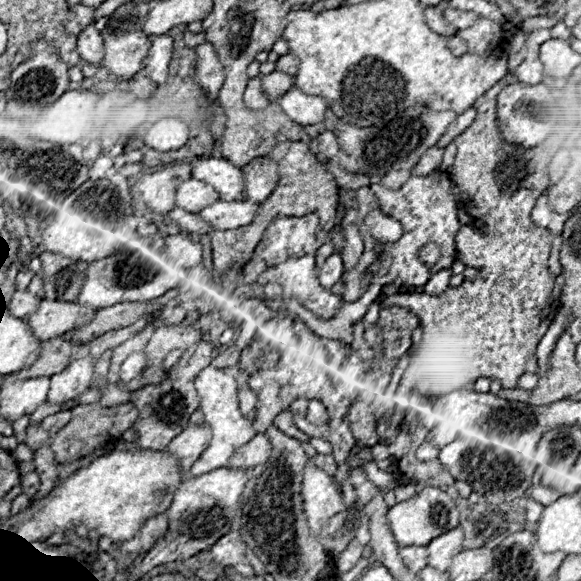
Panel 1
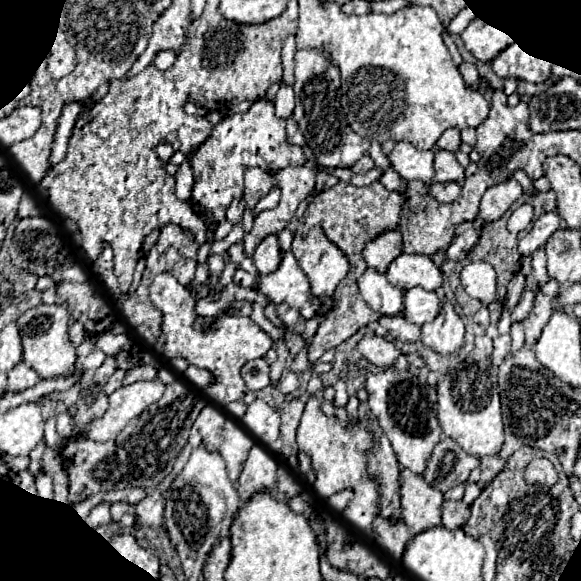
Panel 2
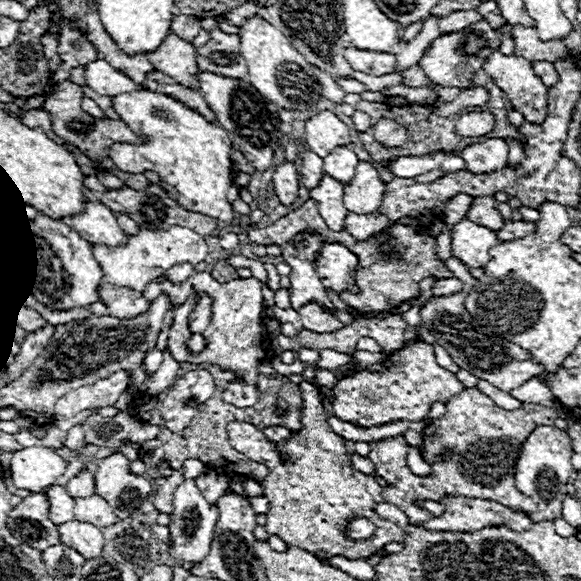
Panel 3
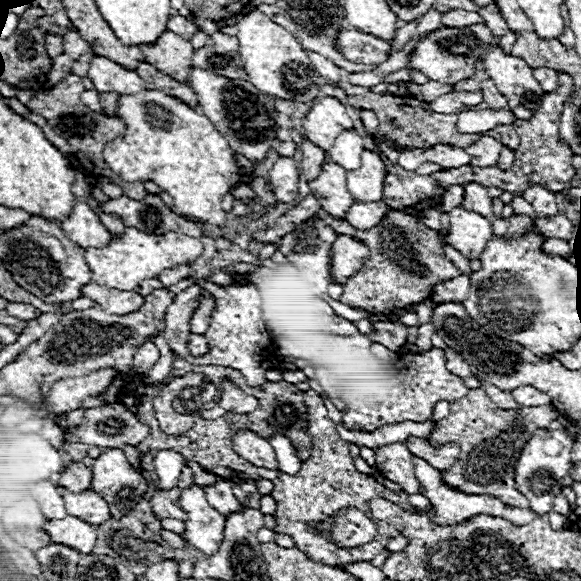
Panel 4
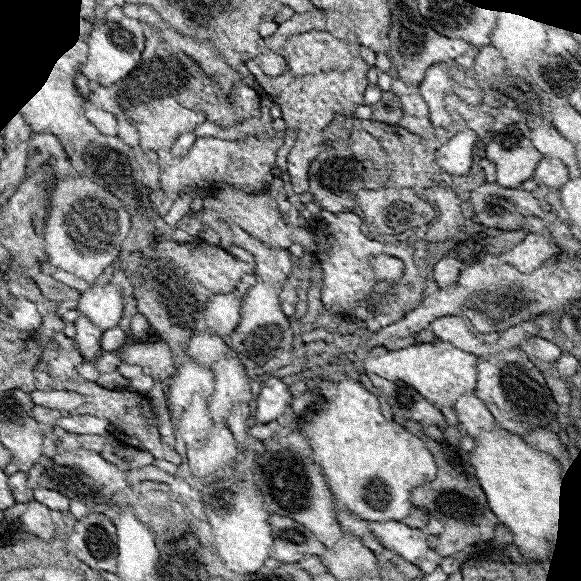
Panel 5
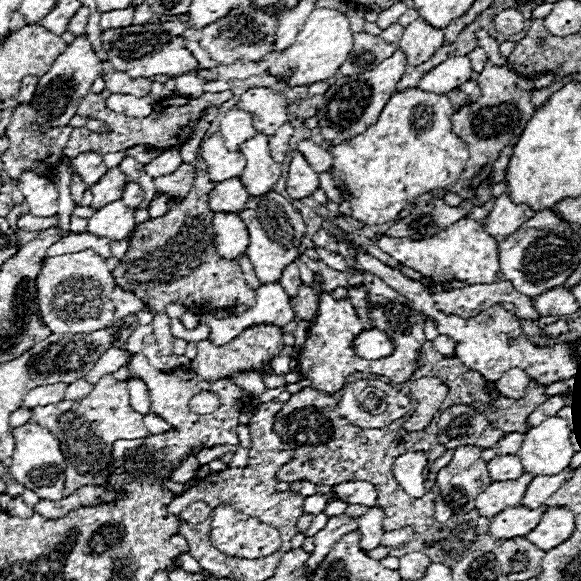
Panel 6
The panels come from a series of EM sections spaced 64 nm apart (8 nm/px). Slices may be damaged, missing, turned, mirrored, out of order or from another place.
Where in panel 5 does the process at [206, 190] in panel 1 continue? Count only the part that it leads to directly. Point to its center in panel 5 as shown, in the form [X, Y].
[195, 422]

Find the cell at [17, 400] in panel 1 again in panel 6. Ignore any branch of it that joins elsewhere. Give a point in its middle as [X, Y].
[457, 71]

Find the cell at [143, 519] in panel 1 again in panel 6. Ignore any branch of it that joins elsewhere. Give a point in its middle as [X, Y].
[560, 152]

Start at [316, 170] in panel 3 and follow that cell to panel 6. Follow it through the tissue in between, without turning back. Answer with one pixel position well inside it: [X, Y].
[278, 143]

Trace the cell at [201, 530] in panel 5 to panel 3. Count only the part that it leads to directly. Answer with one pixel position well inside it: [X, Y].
[332, 91]

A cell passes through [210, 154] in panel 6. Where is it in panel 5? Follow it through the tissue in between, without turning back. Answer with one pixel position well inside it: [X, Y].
[191, 377]

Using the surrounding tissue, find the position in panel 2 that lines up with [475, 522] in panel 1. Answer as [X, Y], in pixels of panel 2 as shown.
[9, 302]

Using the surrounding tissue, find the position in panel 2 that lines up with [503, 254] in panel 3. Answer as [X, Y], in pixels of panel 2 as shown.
[421, 134]

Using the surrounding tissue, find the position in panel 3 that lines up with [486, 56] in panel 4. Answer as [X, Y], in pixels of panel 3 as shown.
[488, 54]

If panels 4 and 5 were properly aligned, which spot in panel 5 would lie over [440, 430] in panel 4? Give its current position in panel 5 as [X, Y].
[194, 121]

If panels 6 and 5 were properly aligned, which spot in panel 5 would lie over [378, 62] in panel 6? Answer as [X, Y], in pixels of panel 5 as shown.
[310, 536]

